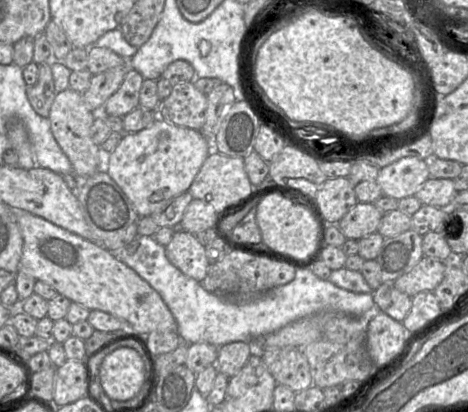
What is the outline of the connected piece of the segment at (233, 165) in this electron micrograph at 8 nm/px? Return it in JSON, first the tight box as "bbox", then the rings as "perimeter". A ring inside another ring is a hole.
{"bbox":[188,150,253,211],"perimeter":[[[212,150],[188,191],[194,199],[204,201],[218,211],[245,197],[252,189],[253,185],[245,170],[244,158],[229,157]]]}

